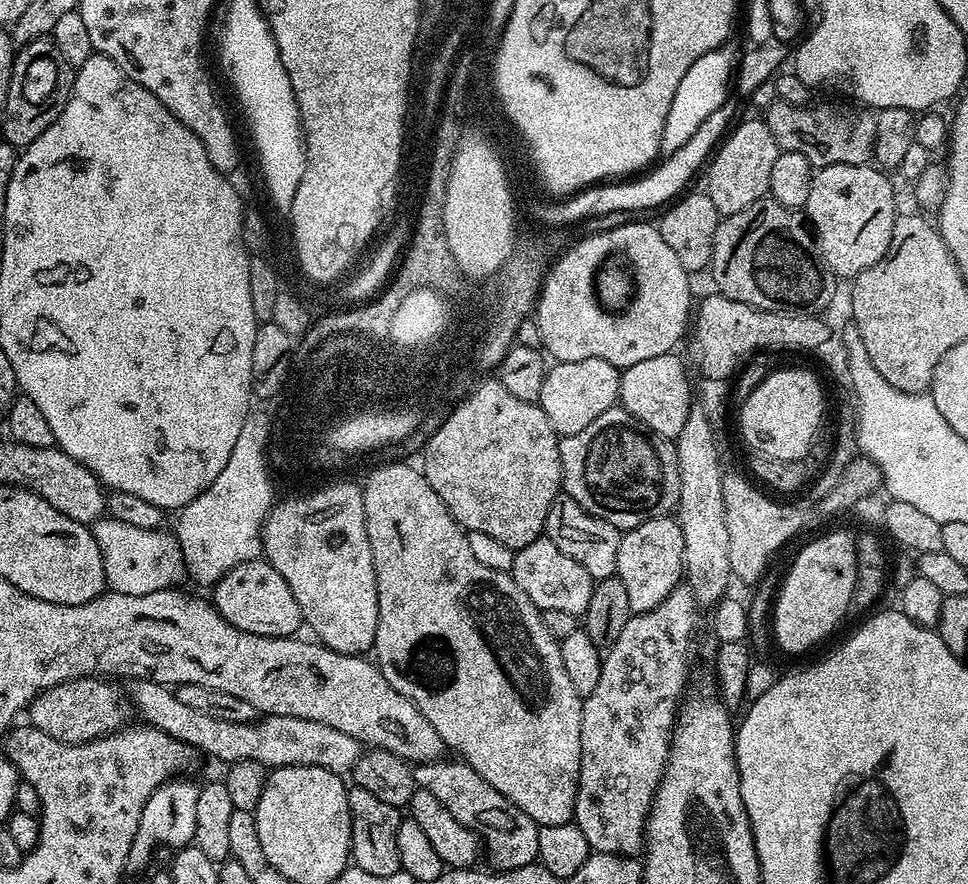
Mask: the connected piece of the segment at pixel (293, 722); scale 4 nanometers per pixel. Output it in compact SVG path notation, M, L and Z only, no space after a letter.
M133 679L126 696L131 707L140 711L145 725L160 728L170 734L175 740L181 740L193 749L201 748L208 756L216 760L224 760L225 765L233 764L239 760L258 762L263 768L285 768L286 766L322 766L326 770L337 774L351 773L353 766L358 762L362 751L359 740L355 740L343 730L334 730L334 726L326 726L326 722L310 722L310 718L294 718L293 716L264 716L259 722L243 724L242 722L222 722L222 718L210 718L210 714L202 714L192 707L186 706L179 695L171 687L156 684L153 680Z

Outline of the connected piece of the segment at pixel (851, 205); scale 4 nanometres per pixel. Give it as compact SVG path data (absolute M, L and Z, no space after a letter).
M835 164L819 169L812 177L810 198L806 205L806 220L814 233L814 248L822 261L823 267L833 277L848 276L855 278L859 272L874 266L890 246L894 222L898 215L896 192L879 167L872 164Z

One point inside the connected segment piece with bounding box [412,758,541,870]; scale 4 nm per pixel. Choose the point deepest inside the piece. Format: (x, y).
(509, 838)

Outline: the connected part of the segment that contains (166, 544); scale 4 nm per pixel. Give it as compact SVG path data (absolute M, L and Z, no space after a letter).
M101 518L91 525L94 538L98 542L98 550L102 550L102 566L104 567L104 582L111 591L118 594L154 594L158 590L175 589L186 580L182 550L175 535L164 533L160 528L143 529L130 526L113 518Z

